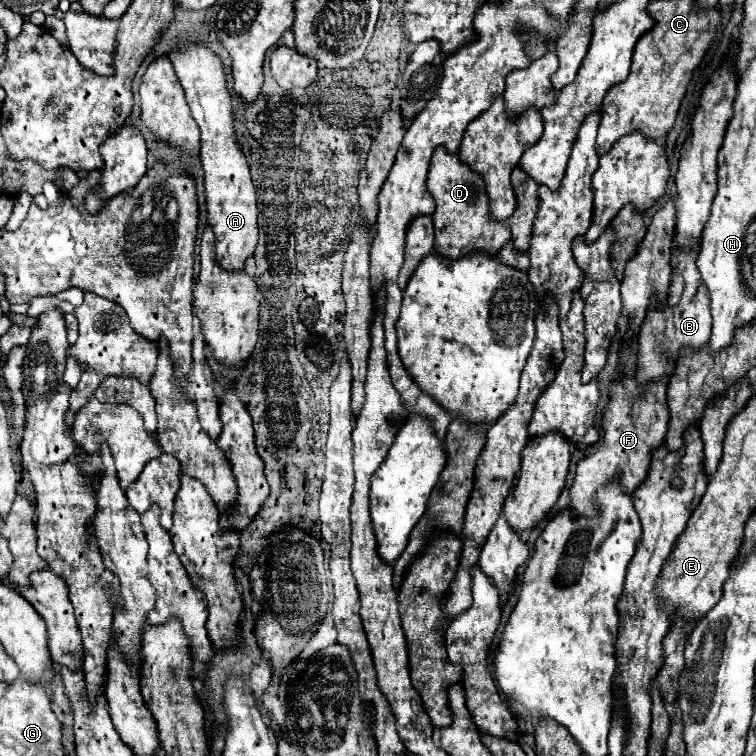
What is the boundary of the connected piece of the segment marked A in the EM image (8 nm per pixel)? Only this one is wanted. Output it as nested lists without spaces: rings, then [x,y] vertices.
[[[184,40],[182,50],[168,54],[174,64],[174,72],[184,88],[186,102],[190,106],[192,118],[200,128],[202,142],[202,168],[204,168],[204,188],[206,188],[206,210],[208,224],[214,228],[216,236],[216,260],[224,270],[242,270],[246,258],[254,252],[258,244],[256,230],[256,188],[250,178],[248,160],[236,140],[232,94],[226,88],[226,74],[222,60],[204,44]]]

